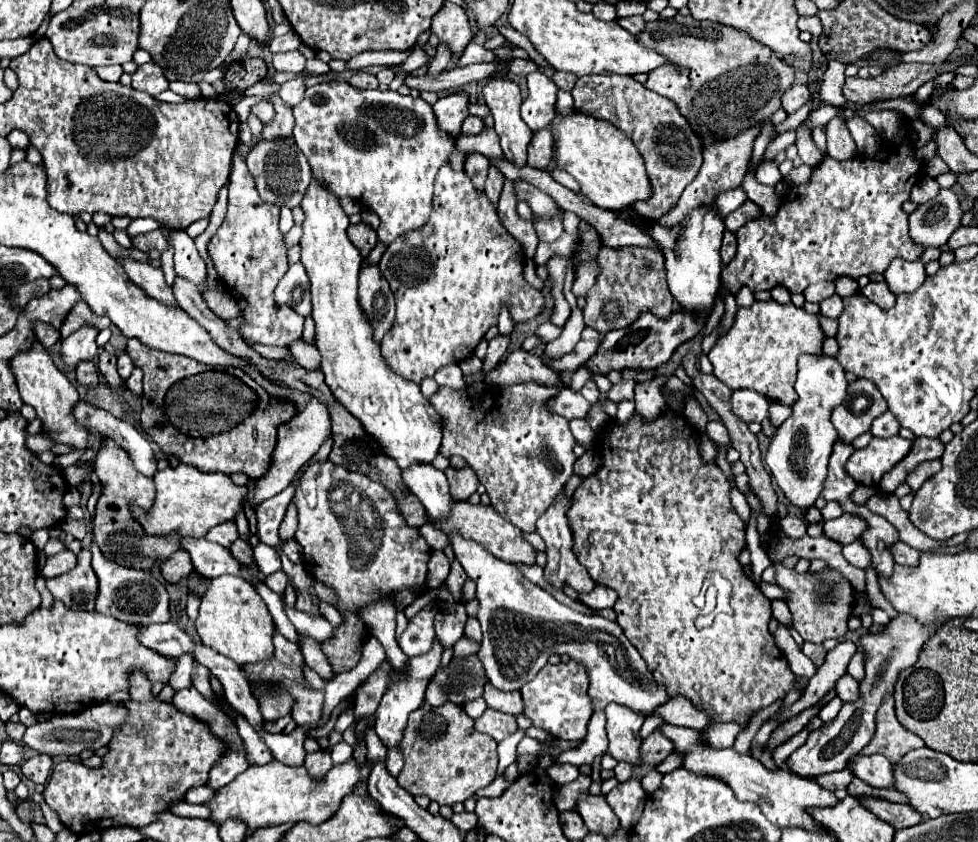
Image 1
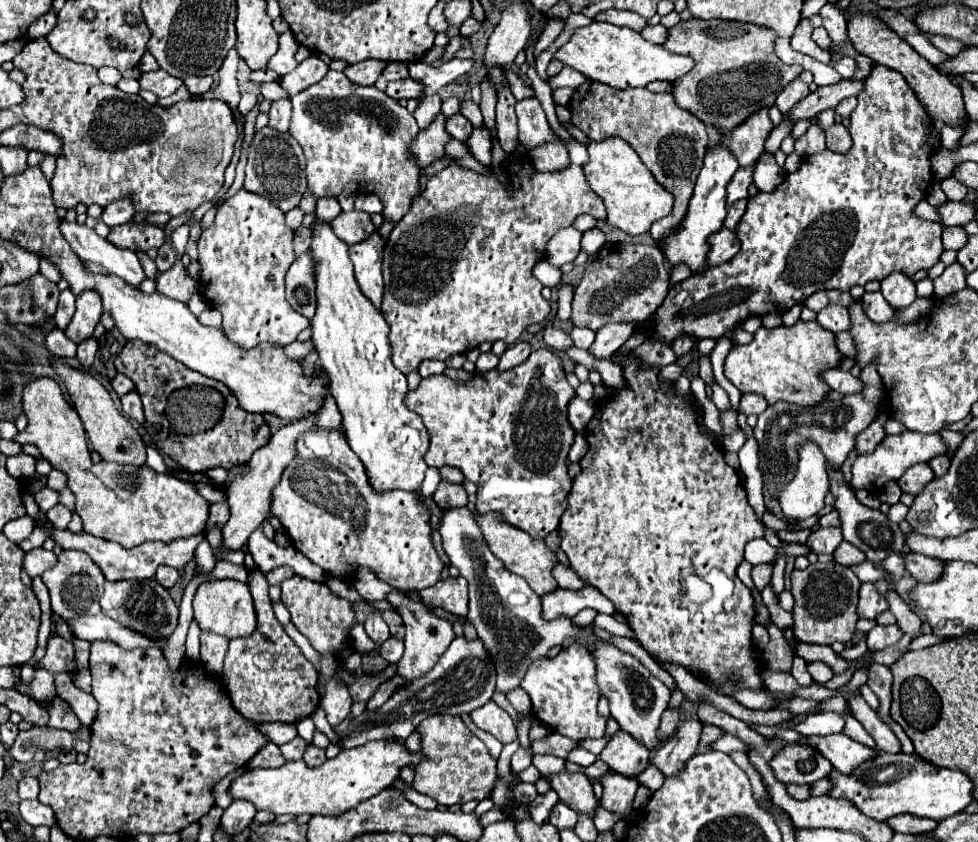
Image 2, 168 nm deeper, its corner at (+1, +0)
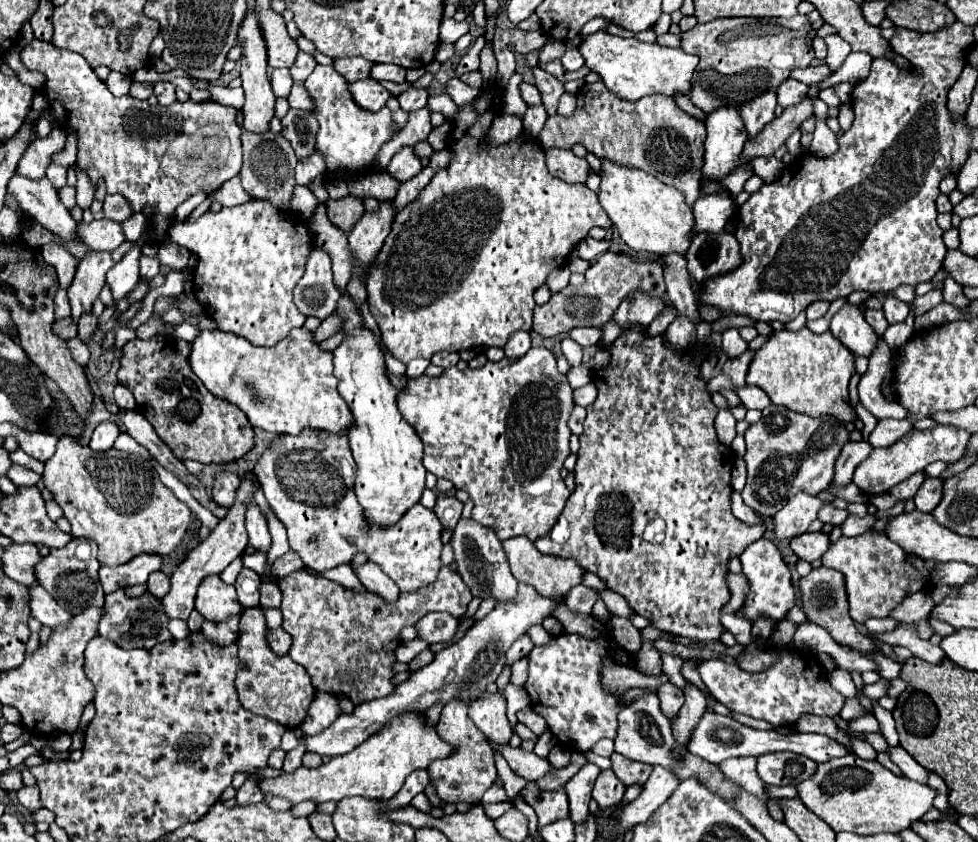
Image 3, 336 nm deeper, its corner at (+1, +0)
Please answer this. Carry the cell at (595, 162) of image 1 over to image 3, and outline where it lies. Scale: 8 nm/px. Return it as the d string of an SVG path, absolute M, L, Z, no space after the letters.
M602 161L600 177L602 177L598 189L600 205L604 207L614 227L618 229L622 241L630 249L654 255L666 255L672 251L684 255L688 251L694 217L692 209L684 203L684 195L678 189L656 181L656 177L644 171L626 165L616 165L614 161Z

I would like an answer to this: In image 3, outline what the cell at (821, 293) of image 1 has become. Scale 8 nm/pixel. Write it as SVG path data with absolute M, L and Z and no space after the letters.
M814 301L814 303L812 303L812 305L808 305L808 309L806 309L806 317L808 317L808 319L824 317L824 315L826 315L826 311L828 311L828 307L830 307L830 303L828 303L828 301Z

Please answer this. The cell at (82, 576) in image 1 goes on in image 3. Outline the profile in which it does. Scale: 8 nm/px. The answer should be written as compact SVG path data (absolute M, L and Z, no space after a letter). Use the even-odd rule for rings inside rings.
M74 539L70 541L66 547L60 549L52 549L48 557L44 557L38 565L36 565L36 577L40 581L40 585L44 585L44 589L48 593L52 593L52 597L56 599L56 603L64 609L68 609L72 615L82 613L88 607L102 607L104 605L104 591L100 589L100 579L98 579L98 557L96 557L96 545L88 539ZM86 541L90 547L90 557L88 559L78 559L76 557L76 547Z

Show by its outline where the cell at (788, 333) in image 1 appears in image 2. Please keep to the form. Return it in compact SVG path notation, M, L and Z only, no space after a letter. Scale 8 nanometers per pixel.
M798 321L794 327L760 327L754 333L754 341L748 345L734 345L726 357L724 373L742 393L760 393L770 405L776 401L788 401L796 405L820 405L830 387L822 379L822 373L836 369L842 363L842 353L836 349L836 335L818 325L818 321Z

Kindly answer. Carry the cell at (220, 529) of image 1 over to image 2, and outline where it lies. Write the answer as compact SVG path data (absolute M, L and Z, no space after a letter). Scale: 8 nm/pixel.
M226 501L222 503L212 503L210 505L210 517L208 517L208 527L224 527L224 521L228 521L230 517L230 509L226 505Z

